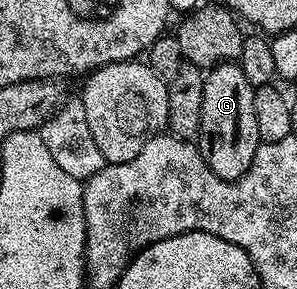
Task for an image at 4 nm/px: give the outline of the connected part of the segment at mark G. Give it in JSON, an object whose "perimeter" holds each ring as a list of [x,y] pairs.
{"perimeter":[[[237,63],[215,65],[205,74],[204,111],[200,119],[196,144],[207,167],[221,181],[240,179],[252,167],[260,138],[254,110],[255,86],[244,79],[244,71]]]}

